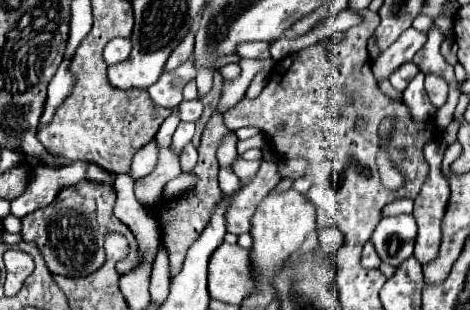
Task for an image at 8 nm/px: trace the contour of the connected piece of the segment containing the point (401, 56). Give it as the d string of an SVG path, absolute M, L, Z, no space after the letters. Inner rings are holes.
M408 28L388 50L384 50L372 64L372 72L376 80L388 78L394 68L402 66L404 62L410 62L412 56L420 50L420 46L426 42L426 34L420 30Z

